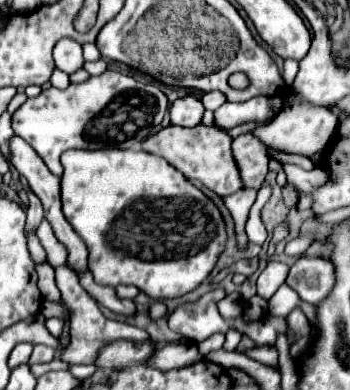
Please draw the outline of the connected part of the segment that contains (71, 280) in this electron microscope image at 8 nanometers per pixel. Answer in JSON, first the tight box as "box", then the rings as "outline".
{"box":[55,266,149,364],"outline":[[[59,266],[55,270],[55,276],[57,276],[57,288],[61,290],[61,298],[71,308],[71,340],[69,340],[69,346],[61,352],[61,360],[71,362],[71,364],[91,364],[91,360],[97,356],[97,350],[99,350],[101,344],[107,344],[107,342],[119,340],[119,338],[137,340],[137,342],[149,338],[147,332],[137,328],[137,326],[107,320],[101,314],[97,302],[91,296],[87,296],[87,292],[81,288],[81,284],[77,280],[77,274],[73,270],[69,270],[67,266]]]}

